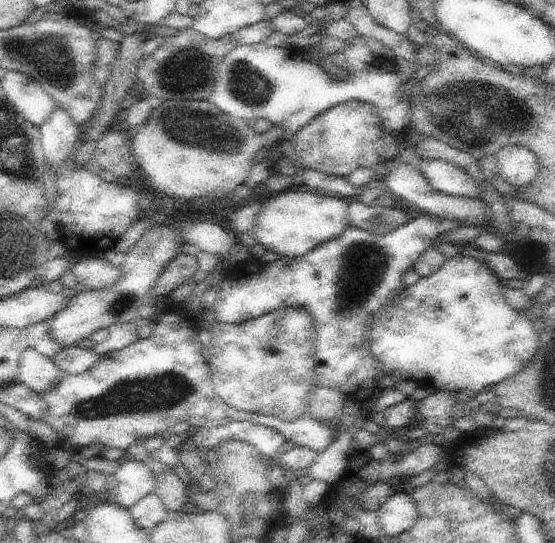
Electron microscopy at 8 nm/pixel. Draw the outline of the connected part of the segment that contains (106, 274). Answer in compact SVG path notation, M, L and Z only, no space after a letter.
M82 257L72 267L70 273L82 289L92 289L92 291L100 291L104 287L110 287L122 277L120 267L114 267L108 261L98 259L98 257Z

